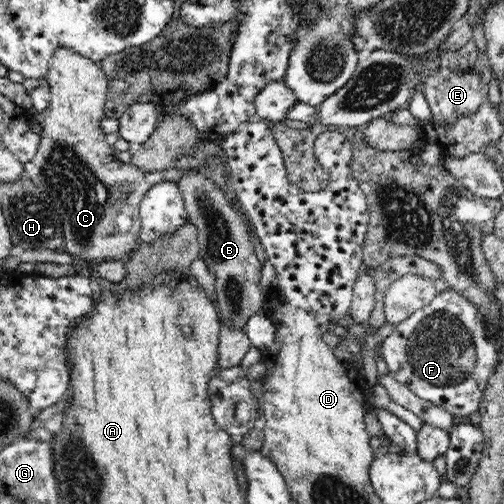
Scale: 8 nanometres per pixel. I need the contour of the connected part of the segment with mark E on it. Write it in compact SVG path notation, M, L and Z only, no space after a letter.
M443 65L438 71L430 74L422 91L428 101L431 118L437 120L438 124L444 124L444 122L456 120L458 116L470 116L470 114L474 114L487 100L488 85L473 70L456 74Z

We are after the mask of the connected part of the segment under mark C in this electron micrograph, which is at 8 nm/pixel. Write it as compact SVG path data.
M58 47L51 56L49 64L50 68L44 78L49 84L50 91L48 108L38 115L32 113L38 126L42 127L39 135L40 144L36 156L23 165L23 170L56 206L63 222L62 250L74 256L76 263L87 264L94 268L96 264L104 261L120 260L128 254L131 255L131 252L139 247L141 242L139 204L146 191L164 180L178 182L186 171L174 166L163 171L148 172L131 163L120 163L114 157L114 153L118 151L107 143L107 136L100 126L101 120L105 118L104 107L109 91L106 73L98 63L68 47Z

